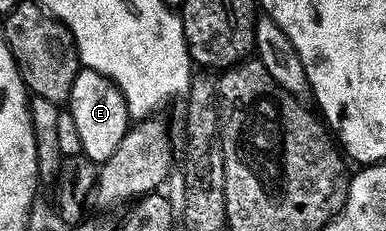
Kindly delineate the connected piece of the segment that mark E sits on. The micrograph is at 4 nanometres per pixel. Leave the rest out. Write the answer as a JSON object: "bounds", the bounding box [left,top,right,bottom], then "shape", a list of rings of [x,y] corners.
{"bounds":[69,68,129,163],"shape":[[[80,68],[79,74],[73,79],[69,110],[73,123],[77,123],[82,156],[96,163],[107,161],[129,126],[127,104],[119,88],[105,75],[92,69]]]}

